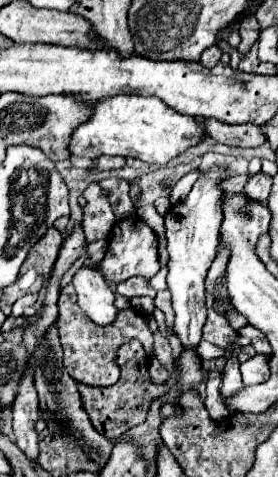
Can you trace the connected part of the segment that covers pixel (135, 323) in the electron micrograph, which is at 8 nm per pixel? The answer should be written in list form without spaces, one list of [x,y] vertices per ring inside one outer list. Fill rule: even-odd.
[[[67,284],[61,290],[61,298],[59,298],[59,320],[57,320],[57,328],[59,328],[59,340],[61,340],[61,348],[63,348],[63,366],[69,372],[69,376],[85,386],[97,386],[97,388],[105,388],[105,386],[113,386],[119,380],[119,364],[117,364],[117,348],[123,346],[125,342],[131,340],[139,340],[141,346],[145,348],[145,352],[149,354],[153,348],[153,334],[147,328],[145,318],[141,316],[141,312],[137,312],[135,308],[123,310],[119,312],[119,318],[115,320],[115,324],[101,328],[101,326],[93,326],[93,322],[85,316],[85,312],[81,312],[81,308],[77,306],[77,294],[73,290],[71,284]]]

